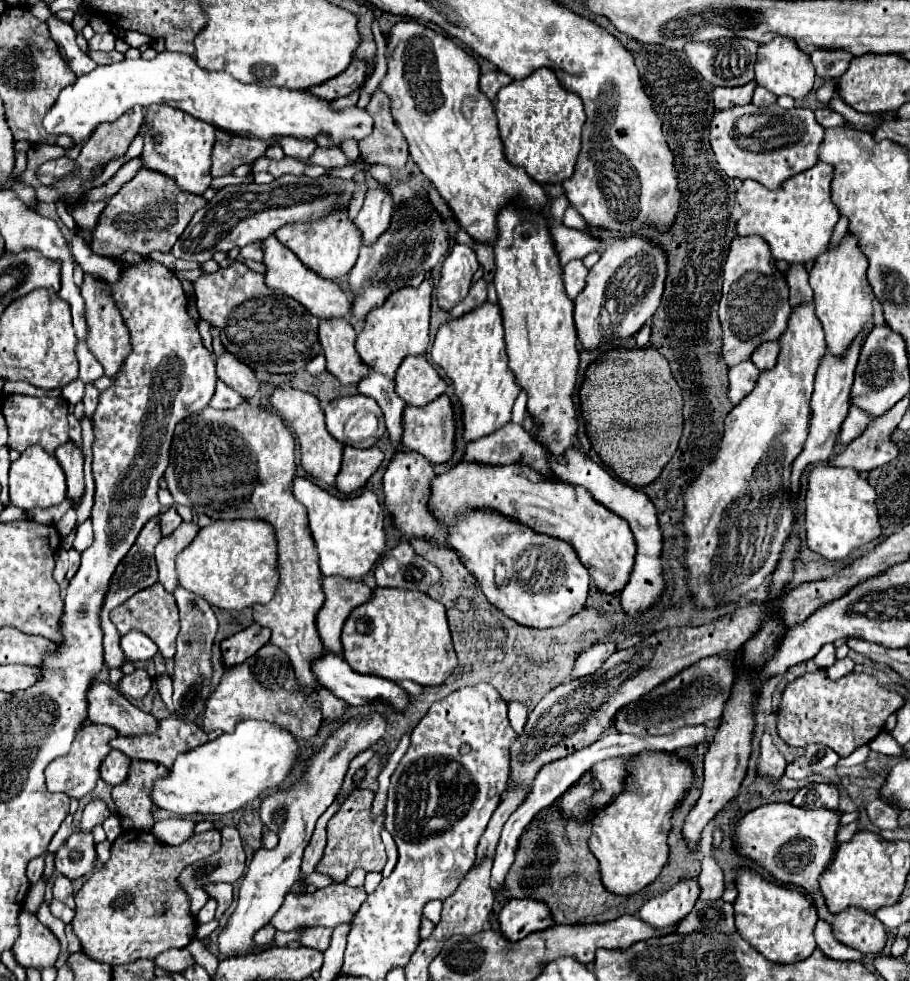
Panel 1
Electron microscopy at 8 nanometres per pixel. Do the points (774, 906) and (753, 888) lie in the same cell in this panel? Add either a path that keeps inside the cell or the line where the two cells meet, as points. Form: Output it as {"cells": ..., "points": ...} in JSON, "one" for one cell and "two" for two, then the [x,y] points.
{"cells":"one","points":[[765,905]]}

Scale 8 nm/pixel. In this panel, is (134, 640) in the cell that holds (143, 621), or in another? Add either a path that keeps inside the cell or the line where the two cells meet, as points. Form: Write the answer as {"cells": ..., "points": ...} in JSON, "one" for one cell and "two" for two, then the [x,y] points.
{"cells":"two","points":[[120,636],[126,635],[129,631],[141,631],[141,633],[144,633],[153,640],[153,643],[159,648],[159,652]]}

